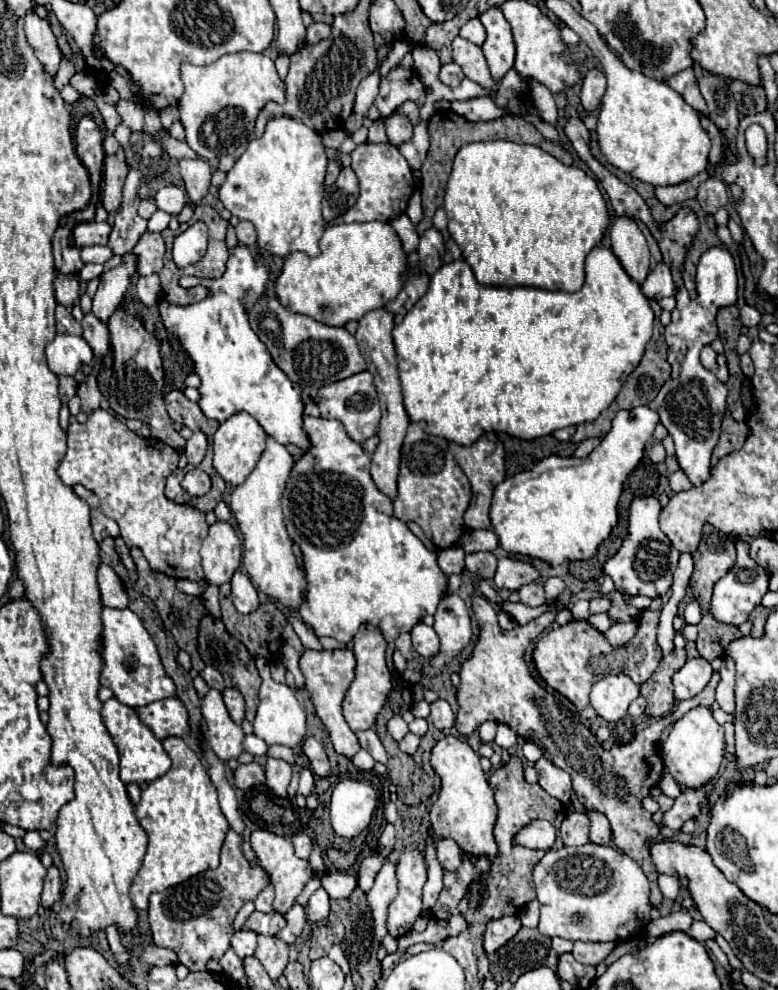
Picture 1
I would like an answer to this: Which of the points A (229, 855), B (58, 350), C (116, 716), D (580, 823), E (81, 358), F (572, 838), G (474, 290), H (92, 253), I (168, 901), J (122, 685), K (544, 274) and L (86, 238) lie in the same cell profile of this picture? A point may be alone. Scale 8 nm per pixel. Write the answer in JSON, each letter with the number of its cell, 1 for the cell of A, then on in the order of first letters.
{"A":1,"B":2,"C":3,"D":4,"E":2,"F":4,"G":5,"H":6,"I":1,"J":7,"K":8,"L":9}

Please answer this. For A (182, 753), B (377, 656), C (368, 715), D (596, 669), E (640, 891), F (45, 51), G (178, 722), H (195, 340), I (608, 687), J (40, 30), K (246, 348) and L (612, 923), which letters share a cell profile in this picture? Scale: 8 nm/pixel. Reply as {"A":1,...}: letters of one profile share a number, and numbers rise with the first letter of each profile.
{"A":1,"B":2,"C":2,"D":3,"E":4,"F":5,"G":6,"H":7,"I":8,"J":5,"K":7,"L":4}

